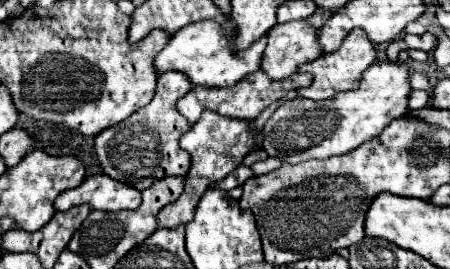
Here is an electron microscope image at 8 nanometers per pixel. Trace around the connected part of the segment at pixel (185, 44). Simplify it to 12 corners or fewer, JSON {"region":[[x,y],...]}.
{"region":[[203,20],[175,32],[157,74],[223,88],[259,70],[267,40],[231,52],[231,24]]}

